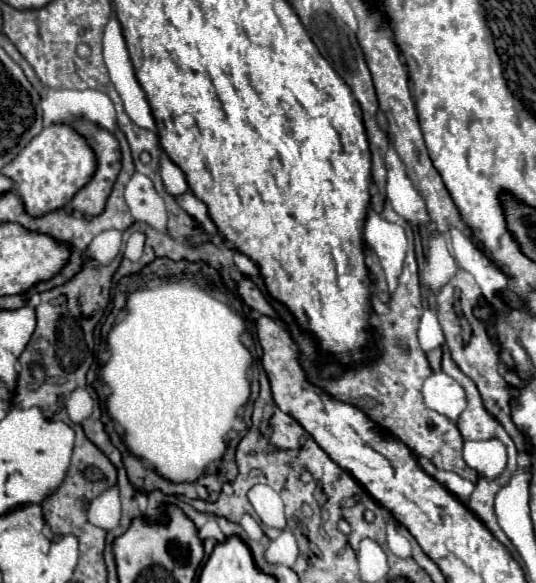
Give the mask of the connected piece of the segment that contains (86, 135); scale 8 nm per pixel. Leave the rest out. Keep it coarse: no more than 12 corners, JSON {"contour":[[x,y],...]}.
{"contour":[[76,116],[68,124],[98,162],[92,180],[68,206],[96,216],[120,174],[120,144],[112,132]]}

